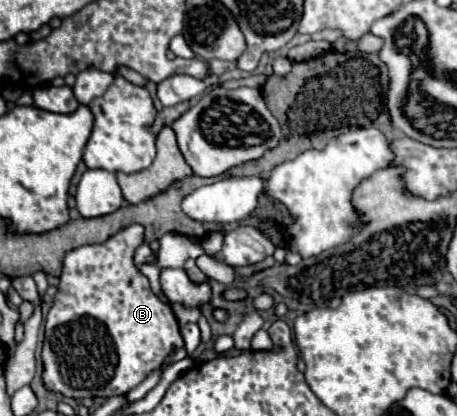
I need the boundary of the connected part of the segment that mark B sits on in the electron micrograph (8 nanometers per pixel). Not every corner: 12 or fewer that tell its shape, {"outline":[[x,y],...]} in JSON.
{"outline":[[144,228],[66,254],[42,380],[122,396],[184,346],[132,262]]}

